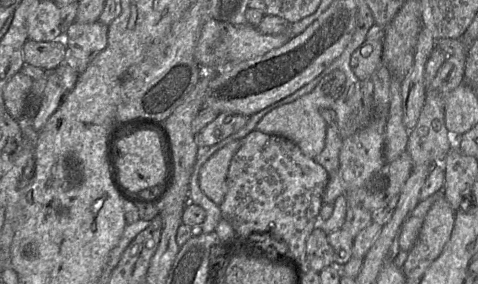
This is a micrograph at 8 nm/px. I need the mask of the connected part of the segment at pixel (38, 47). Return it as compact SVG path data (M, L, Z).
M65 38L49 42L27 39L23 45L24 63L51 72L67 59Z

